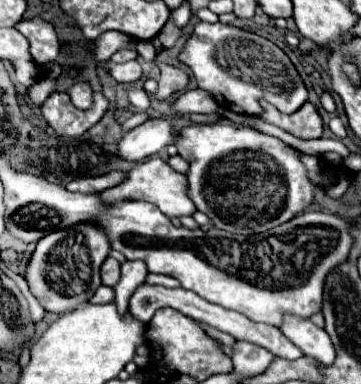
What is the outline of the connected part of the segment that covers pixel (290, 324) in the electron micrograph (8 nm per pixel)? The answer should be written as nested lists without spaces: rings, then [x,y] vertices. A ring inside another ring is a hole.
[[[285,315],[281,331],[303,351],[305,357],[311,357],[325,367],[331,367],[335,363],[335,347],[327,331],[313,325],[309,319]]]

